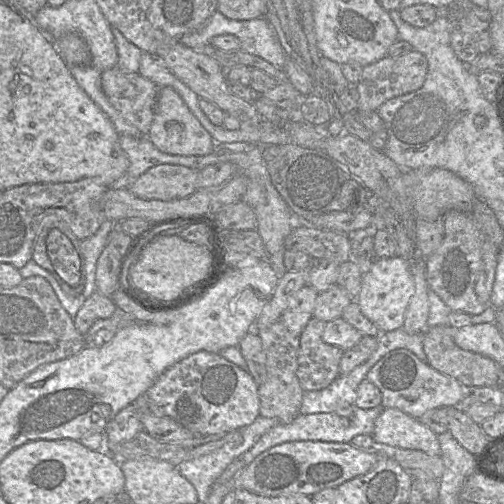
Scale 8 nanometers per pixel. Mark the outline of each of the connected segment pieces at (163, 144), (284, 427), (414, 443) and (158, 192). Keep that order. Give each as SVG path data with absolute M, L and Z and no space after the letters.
M168 86L159 88L154 108L154 118L147 136L160 151L172 155L208 155L213 151L216 144L180 95L172 87Z
M314 413L314 414L299 414L291 422L285 424L277 424L272 427L267 433L261 436L256 444L246 451L245 453L238 456L222 473L217 479L220 485L228 483L232 480L240 471L248 466L258 455L265 452L266 450L275 447L277 445L293 442L293 441L322 441L322 442L333 442L342 443L342 436L345 430L350 426L348 418L341 417L337 413Z
M386 408L375 421L372 439L379 446L422 451L440 456L438 436L427 426L404 412Z
M156 165L139 176L129 186L129 191L144 200L185 198L197 190L197 172L180 165Z

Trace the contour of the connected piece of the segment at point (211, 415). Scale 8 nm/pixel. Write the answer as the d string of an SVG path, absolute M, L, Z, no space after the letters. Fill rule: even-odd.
M199 351L189 355L163 372L145 395L154 415L172 418L200 436L228 433L260 416L258 384L248 371L219 353Z

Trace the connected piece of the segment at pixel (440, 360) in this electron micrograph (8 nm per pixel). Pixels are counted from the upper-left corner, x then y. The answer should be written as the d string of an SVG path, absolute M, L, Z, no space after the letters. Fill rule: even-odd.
M444 326L427 327L423 332L423 349L427 357L427 364L436 371L454 378L464 388L497 387L501 368L490 358L461 349L451 336L446 333Z

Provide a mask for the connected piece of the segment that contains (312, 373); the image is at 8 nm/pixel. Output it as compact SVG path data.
M313 316L299 336L297 377L305 392L322 390L339 377L339 365L344 351L324 342L322 335L326 323Z

